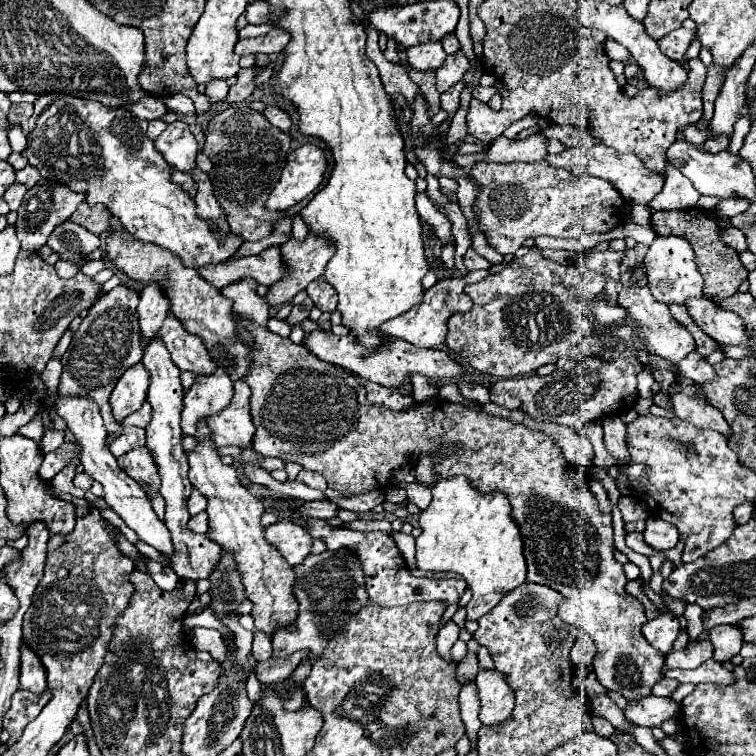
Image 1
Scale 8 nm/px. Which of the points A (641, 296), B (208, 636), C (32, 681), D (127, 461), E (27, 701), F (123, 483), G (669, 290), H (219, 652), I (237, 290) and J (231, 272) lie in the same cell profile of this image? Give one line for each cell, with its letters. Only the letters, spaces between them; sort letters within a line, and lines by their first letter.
A
B H
C
D
E
F
G
I
J

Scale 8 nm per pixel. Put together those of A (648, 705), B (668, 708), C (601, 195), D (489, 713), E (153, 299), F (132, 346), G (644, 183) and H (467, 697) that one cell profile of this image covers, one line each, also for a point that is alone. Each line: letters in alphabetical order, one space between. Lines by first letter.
A B
C
D
E
F
G
H

